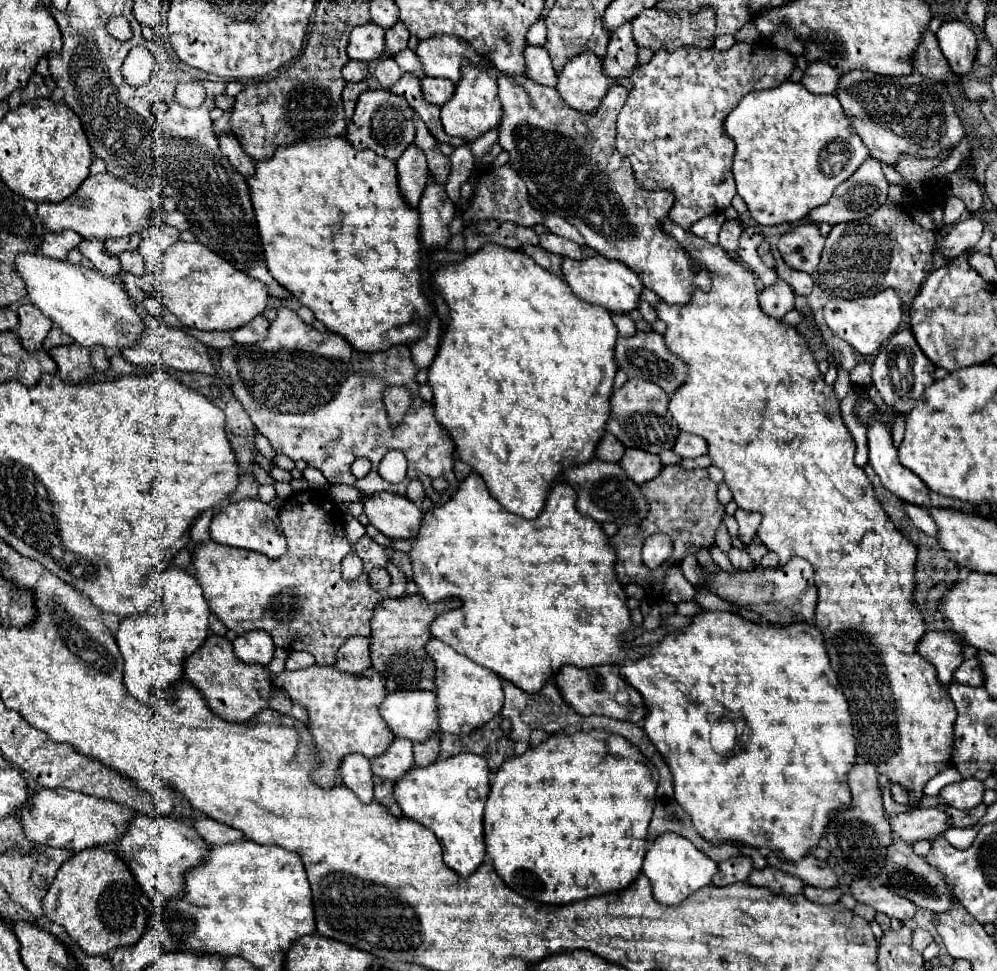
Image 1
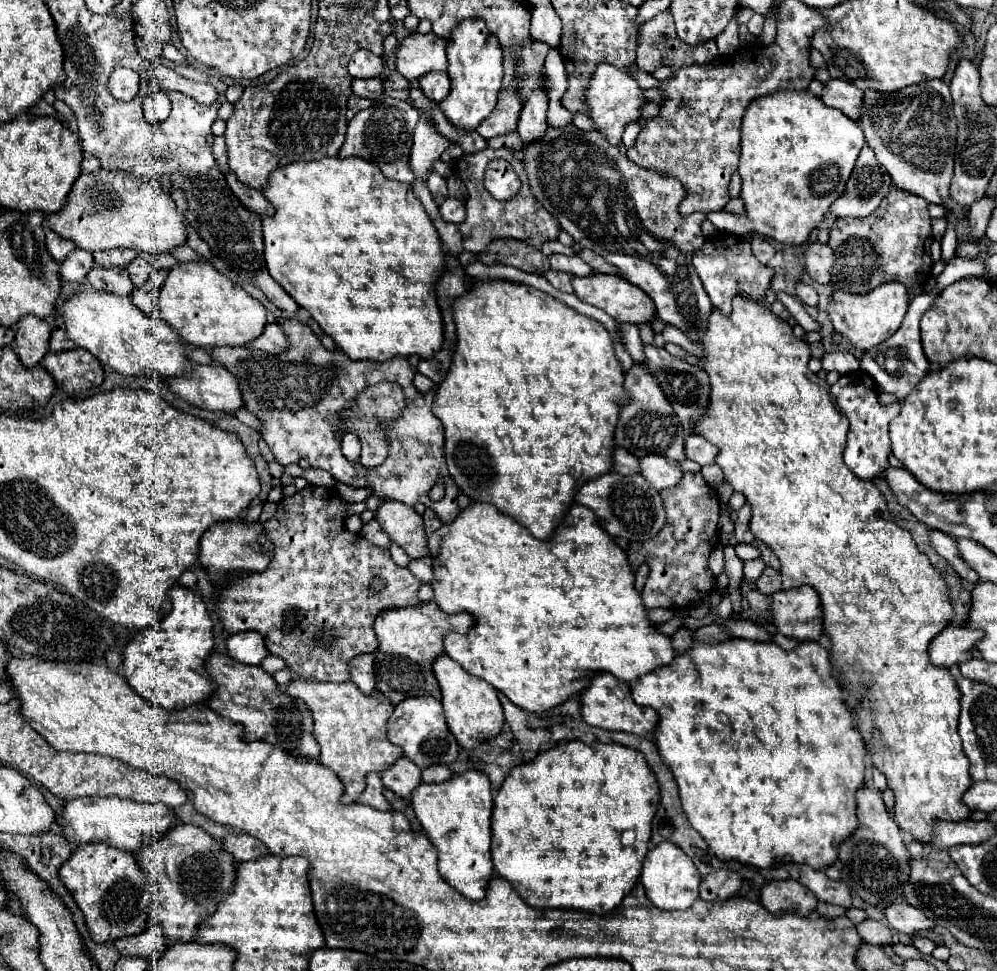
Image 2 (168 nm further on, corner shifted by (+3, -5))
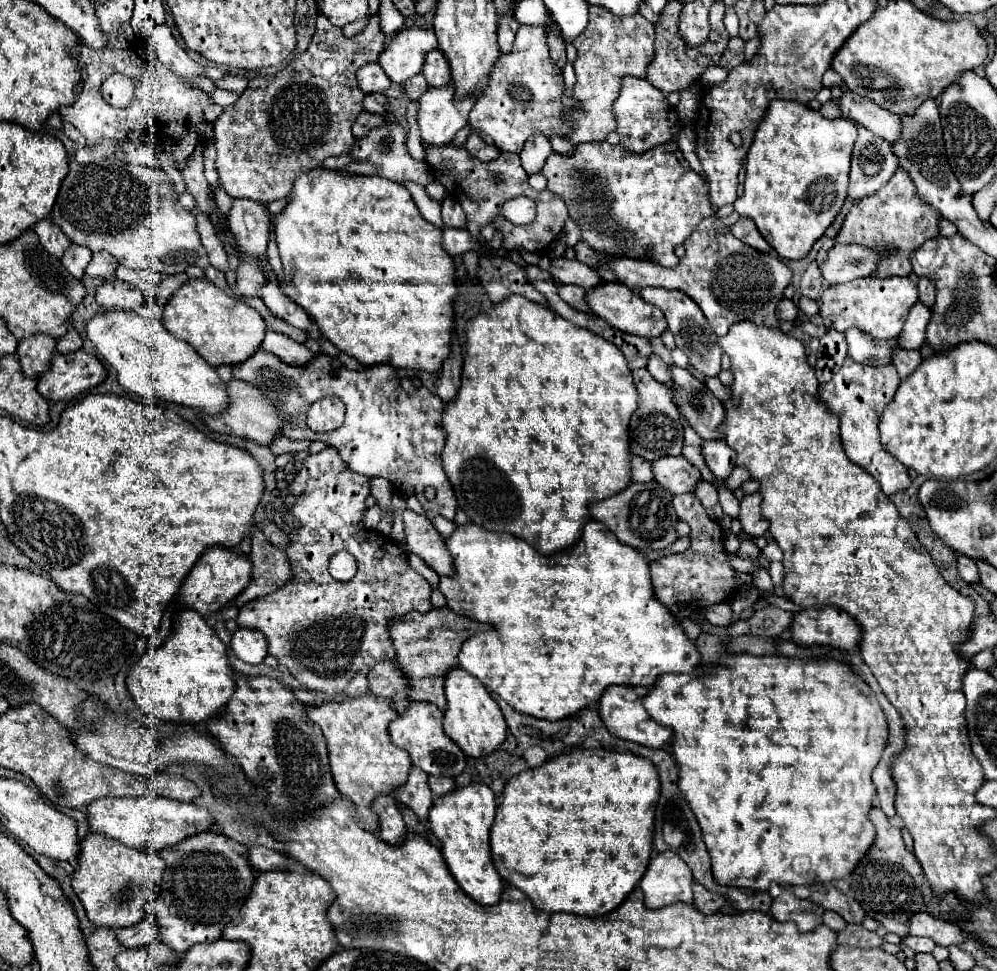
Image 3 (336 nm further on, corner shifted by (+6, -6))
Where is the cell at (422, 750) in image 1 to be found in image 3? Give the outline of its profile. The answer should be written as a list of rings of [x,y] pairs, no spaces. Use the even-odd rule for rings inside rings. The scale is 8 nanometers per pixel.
[[[431,775],[431,777],[429,777],[429,787],[431,787],[431,791],[435,793],[435,797],[439,797],[439,795],[443,795],[443,793],[449,793],[449,791],[455,787],[455,783],[453,783],[453,779]]]

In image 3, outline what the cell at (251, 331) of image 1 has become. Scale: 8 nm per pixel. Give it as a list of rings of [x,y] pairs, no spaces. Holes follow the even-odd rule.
[[[277,331],[265,333],[261,349],[277,355],[281,361],[285,361],[289,365],[305,365],[313,357],[311,351],[303,343],[297,343],[291,337],[277,333]]]

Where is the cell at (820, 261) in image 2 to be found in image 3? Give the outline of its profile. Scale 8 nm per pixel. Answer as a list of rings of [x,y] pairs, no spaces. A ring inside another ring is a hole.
[[[839,245],[827,251],[827,259],[819,267],[821,277],[829,285],[847,283],[857,277],[867,277],[879,261],[879,253],[875,249],[863,245]]]

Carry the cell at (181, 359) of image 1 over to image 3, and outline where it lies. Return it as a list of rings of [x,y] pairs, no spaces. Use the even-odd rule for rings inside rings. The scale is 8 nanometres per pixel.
[[[231,379],[227,383],[227,395],[231,397],[231,405],[227,405],[227,409],[223,413],[219,413],[219,417],[211,417],[209,413],[199,413],[209,429],[213,429],[217,433],[227,433],[227,435],[239,435],[239,437],[251,439],[259,445],[269,445],[273,435],[281,433],[283,421],[275,413],[271,401],[257,387],[253,387],[245,381],[239,381],[239,379]]]

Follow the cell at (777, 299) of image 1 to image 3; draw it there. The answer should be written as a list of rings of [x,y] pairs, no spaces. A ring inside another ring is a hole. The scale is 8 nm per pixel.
[[[783,299],[783,301],[779,301],[779,309],[775,315],[779,317],[779,321],[795,321],[797,319],[797,305],[791,299]]]

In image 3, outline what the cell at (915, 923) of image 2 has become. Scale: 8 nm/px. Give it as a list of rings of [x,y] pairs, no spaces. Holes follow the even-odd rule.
[[[915,913],[909,917],[907,921],[909,927],[909,935],[915,937],[929,937],[933,939],[937,945],[949,947],[949,945],[959,945],[965,939],[965,933],[961,929],[957,929],[951,923],[945,923],[937,917],[931,917],[929,913]]]

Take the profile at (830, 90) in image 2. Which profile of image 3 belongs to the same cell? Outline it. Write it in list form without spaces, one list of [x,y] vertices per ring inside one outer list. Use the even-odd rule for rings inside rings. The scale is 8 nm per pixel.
[[[845,91],[837,99],[839,111],[843,117],[863,125],[871,133],[887,139],[889,143],[897,141],[901,137],[901,121],[895,113],[889,113],[881,107],[877,107],[873,101],[867,97],[859,97],[857,93]]]

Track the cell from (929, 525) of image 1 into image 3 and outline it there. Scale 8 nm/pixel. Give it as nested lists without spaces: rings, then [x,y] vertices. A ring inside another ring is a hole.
[[[957,555],[957,571],[959,571],[959,577],[967,583],[975,583],[979,581],[979,573],[977,573],[977,565],[975,561],[971,561],[971,557],[963,557],[963,555]]]

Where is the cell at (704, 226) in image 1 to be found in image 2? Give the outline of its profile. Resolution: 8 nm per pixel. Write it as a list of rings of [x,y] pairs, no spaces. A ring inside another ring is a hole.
[[[782,90],[754,100],[742,120],[742,156],[738,172],[742,176],[742,200],[744,214],[710,212],[706,218],[718,228],[736,236],[748,236],[750,232],[764,234],[782,244],[800,246],[808,240],[810,232],[824,220],[830,204],[844,192],[846,180],[854,168],[854,162],[864,146],[864,134],[860,126],[844,112],[824,106],[824,102],[808,90]]]

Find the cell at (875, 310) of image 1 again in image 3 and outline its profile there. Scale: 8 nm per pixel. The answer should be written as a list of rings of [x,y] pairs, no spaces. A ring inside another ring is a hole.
[[[907,277],[891,279],[855,279],[849,283],[829,285],[821,295],[821,319],[825,327],[847,331],[851,327],[861,329],[873,339],[893,339],[901,333],[909,309],[917,301],[917,285]]]

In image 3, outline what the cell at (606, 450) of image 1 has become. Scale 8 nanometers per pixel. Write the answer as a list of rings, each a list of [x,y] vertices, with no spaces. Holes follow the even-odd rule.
[[[631,455],[631,481],[653,481],[651,463]]]

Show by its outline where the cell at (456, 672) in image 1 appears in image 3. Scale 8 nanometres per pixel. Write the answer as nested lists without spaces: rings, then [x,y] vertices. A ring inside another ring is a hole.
[[[461,667],[449,669],[449,673],[445,675],[445,697],[447,697],[447,709],[443,717],[445,735],[451,737],[465,755],[469,757],[489,755],[505,741],[507,723],[503,719],[503,713],[489,695],[487,687],[477,677],[473,677]]]

